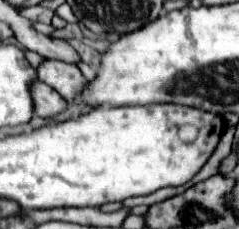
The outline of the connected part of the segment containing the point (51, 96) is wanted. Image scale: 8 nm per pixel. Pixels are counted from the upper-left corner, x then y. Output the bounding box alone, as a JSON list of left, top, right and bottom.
[31,82,67,118]

